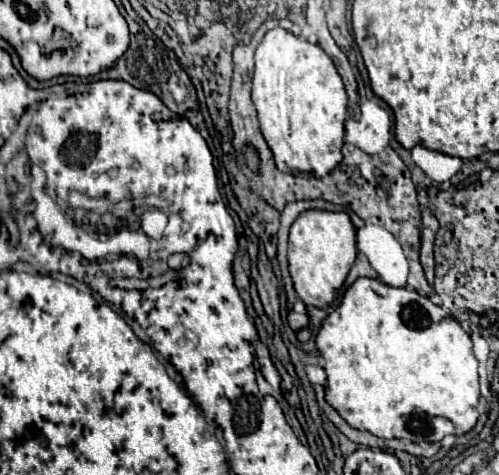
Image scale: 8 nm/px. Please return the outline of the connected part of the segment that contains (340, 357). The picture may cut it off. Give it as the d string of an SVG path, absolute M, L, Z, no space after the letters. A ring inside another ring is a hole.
M358 277L344 293L340 305L324 319L318 335L316 335L316 347L320 349L320 355L324 359L324 371L328 375L326 383L326 401L342 415L342 419L354 427L370 431L376 437L386 439L410 439L410 441L442 441L444 435L462 435L470 431L478 421L478 401L480 401L480 385L478 385L478 359L472 353L472 341L468 333L460 327L452 315L448 315L442 307L434 305L428 297L416 293L408 287L390 287L378 279L370 277Z

